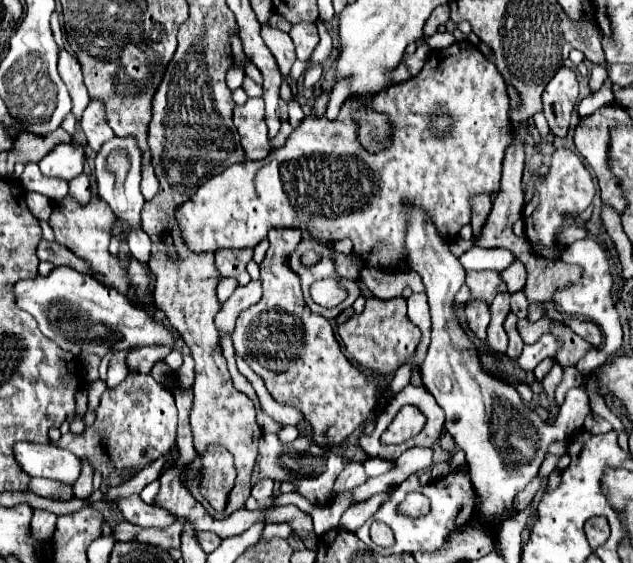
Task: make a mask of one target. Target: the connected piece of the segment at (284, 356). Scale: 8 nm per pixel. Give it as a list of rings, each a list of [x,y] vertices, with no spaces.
[[[269,229],[269,249],[261,267],[263,297],[237,317],[233,331],[235,353],[265,381],[279,403],[301,409],[313,427],[313,441],[323,447],[341,445],[359,425],[367,423],[379,401],[377,383],[361,373],[343,355],[331,323],[309,311],[303,301],[299,277],[287,267],[289,253],[301,241],[301,229]]]

